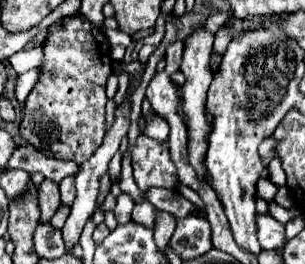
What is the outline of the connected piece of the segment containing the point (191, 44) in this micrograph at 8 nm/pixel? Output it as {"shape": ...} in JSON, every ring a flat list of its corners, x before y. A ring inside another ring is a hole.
{"shape":[[195,26,193,32,189,34,189,38,185,40,185,48,183,48,183,62,181,62,181,72,187,76,187,82,183,84,183,110,185,116,189,120,189,160,191,166,197,170,199,178,205,180,205,166,203,166,203,158,205,158,205,146,207,146,207,136,211,132,211,126,205,118,205,94,209,90,209,84,213,80,211,70,209,70,209,58,211,58,211,50,213,50,213,34,209,30,205,30,203,26]]}

